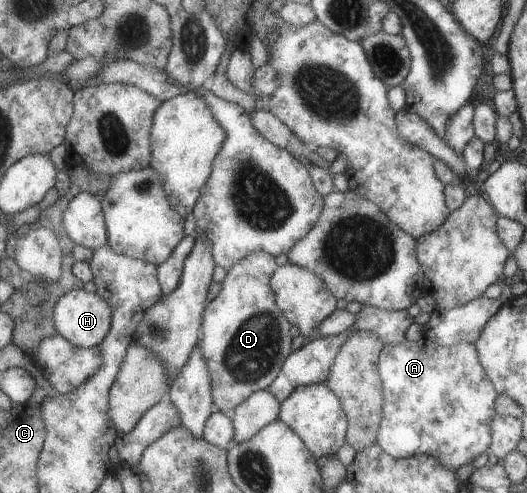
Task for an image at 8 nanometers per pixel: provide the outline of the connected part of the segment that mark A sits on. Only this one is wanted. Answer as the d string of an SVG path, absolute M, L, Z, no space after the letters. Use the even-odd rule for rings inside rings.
M423 335L417 341L406 339L399 345L386 344L379 363L385 399L384 417L377 441L384 451L395 459L431 455L449 471L471 463L483 452L489 453L489 423L496 414L494 401L498 393L481 367L473 344L442 346Z

